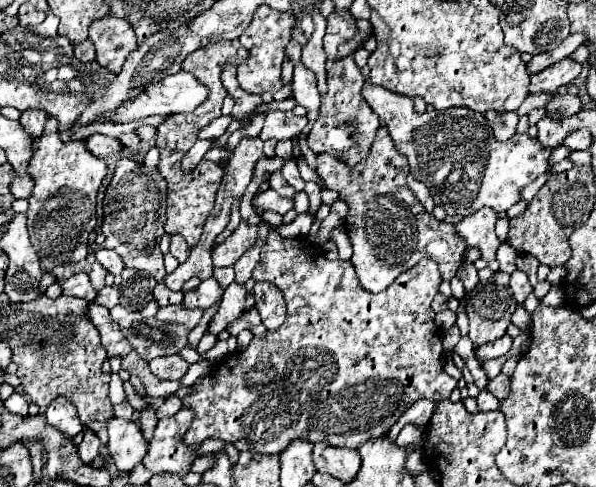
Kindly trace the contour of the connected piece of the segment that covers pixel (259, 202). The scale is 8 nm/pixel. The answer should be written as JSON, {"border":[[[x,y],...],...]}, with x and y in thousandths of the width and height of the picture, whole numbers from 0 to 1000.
{"border":[[[441,392],[431,396],[421,413],[421,425],[428,429],[431,441],[438,441],[441,433],[461,433],[468,441],[478,441],[485,429],[492,429],[492,413],[488,409],[475,409],[471,400],[465,400],[465,392]]]}

